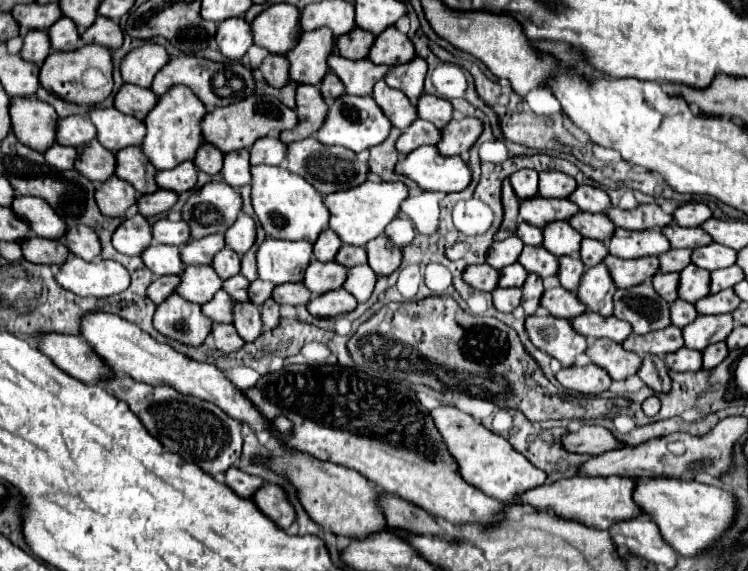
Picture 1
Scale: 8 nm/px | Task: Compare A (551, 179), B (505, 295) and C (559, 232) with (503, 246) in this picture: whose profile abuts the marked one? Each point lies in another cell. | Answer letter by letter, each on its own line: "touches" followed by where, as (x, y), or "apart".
A: apart
B: apart
C: apart

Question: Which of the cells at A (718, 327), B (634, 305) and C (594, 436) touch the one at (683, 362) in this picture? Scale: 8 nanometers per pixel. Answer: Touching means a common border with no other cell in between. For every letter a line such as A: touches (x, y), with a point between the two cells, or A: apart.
A: touches (692, 348)
B: apart
C: apart

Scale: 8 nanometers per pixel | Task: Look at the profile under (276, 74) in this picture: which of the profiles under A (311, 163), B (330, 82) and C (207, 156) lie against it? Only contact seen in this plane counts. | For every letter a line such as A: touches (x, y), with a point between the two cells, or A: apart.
A: apart
B: apart
C: apart

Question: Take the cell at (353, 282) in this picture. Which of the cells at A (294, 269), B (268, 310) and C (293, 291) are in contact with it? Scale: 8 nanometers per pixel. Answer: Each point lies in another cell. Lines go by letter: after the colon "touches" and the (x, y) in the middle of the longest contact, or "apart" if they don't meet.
A: apart
B: apart
C: apart

